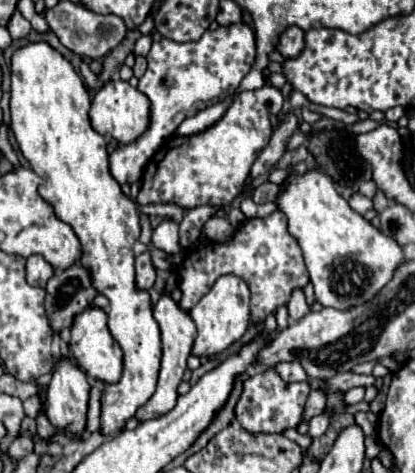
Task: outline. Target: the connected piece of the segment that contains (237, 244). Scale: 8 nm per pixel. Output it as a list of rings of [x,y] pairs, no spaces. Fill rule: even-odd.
[[[281,211],[271,213],[265,219],[249,219],[237,227],[235,235],[227,243],[207,243],[191,251],[179,269],[179,307],[191,311],[195,303],[211,289],[219,275],[233,273],[247,281],[251,289],[251,319],[265,321],[269,313],[275,313],[279,305],[285,305],[295,287],[305,287],[309,273],[303,263],[299,243],[287,233],[287,217]]]

